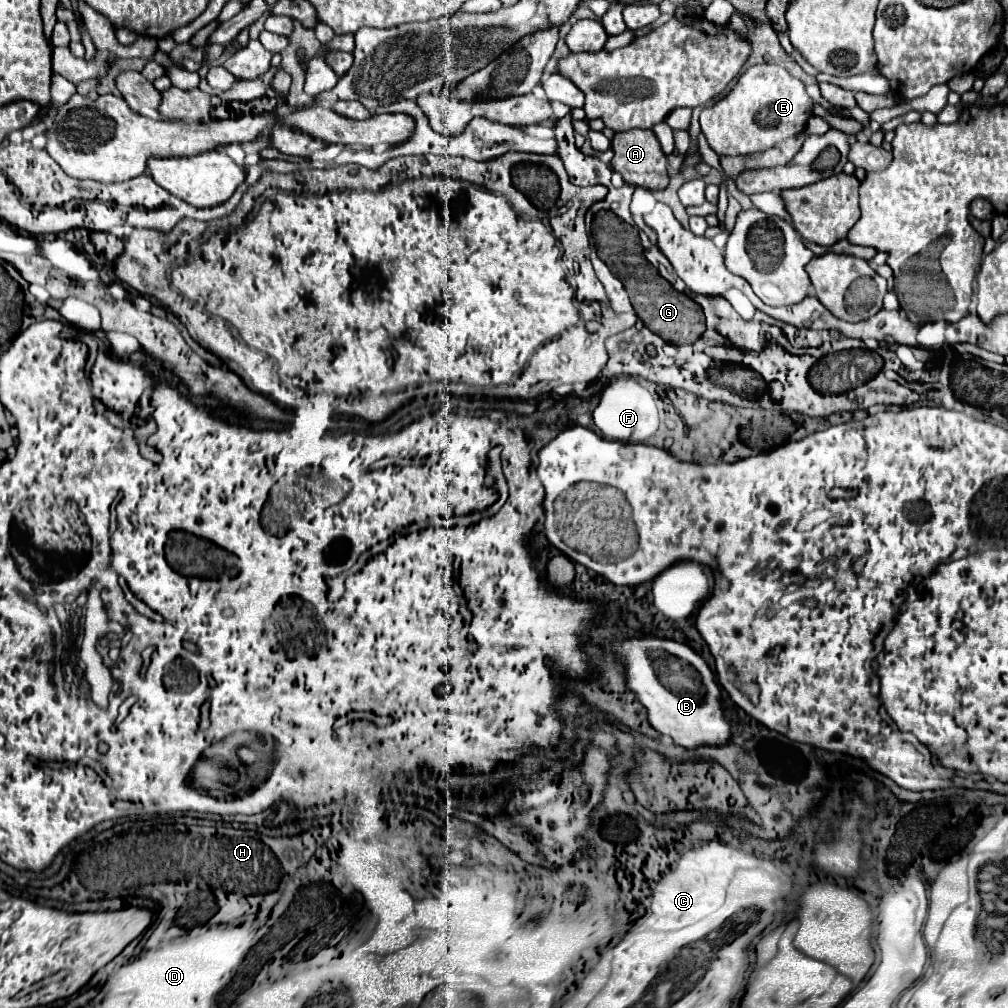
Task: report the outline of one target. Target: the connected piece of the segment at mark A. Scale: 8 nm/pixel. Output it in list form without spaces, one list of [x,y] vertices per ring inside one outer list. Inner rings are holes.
[[[630,130],[620,134],[616,132],[612,138],[612,150],[612,168],[624,178],[626,184],[642,186],[648,190],[664,190],[668,186],[668,160],[652,130]]]

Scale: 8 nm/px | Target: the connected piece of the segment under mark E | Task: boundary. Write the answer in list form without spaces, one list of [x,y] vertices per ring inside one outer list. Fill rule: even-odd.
[[[756,64],[750,66],[734,84],[734,88],[716,104],[708,106],[700,114],[700,128],[714,152],[720,156],[738,156],[738,154],[752,154],[772,148],[776,142],[786,140],[790,136],[796,136],[804,130],[808,118],[812,116],[812,100],[806,94],[804,84],[790,76],[782,66],[778,64]]]

